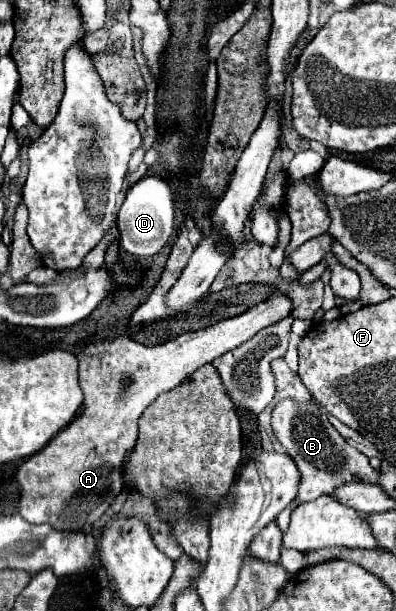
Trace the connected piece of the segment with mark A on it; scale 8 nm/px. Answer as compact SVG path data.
M271 295L263 303L247 309L245 313L223 319L211 327L183 333L173 341L167 341L163 345L145 347L135 341L131 341L127 335L121 335L113 341L95 341L87 345L77 357L79 357L79 385L85 395L81 413L65 427L61 429L41 451L31 455L17 471L17 481L21 485L21 503L19 503L19 515L29 523L49 523L57 529L67 531L81 531L85 525L95 523L111 505L113 497L123 489L119 467L125 459L125 453L133 449L137 443L137 419L139 415L161 395L185 381L191 373L195 373L199 367L213 363L213 359L221 357L223 353L243 345L251 337L255 337L261 329L289 317L293 311L293 301L289 295Z

